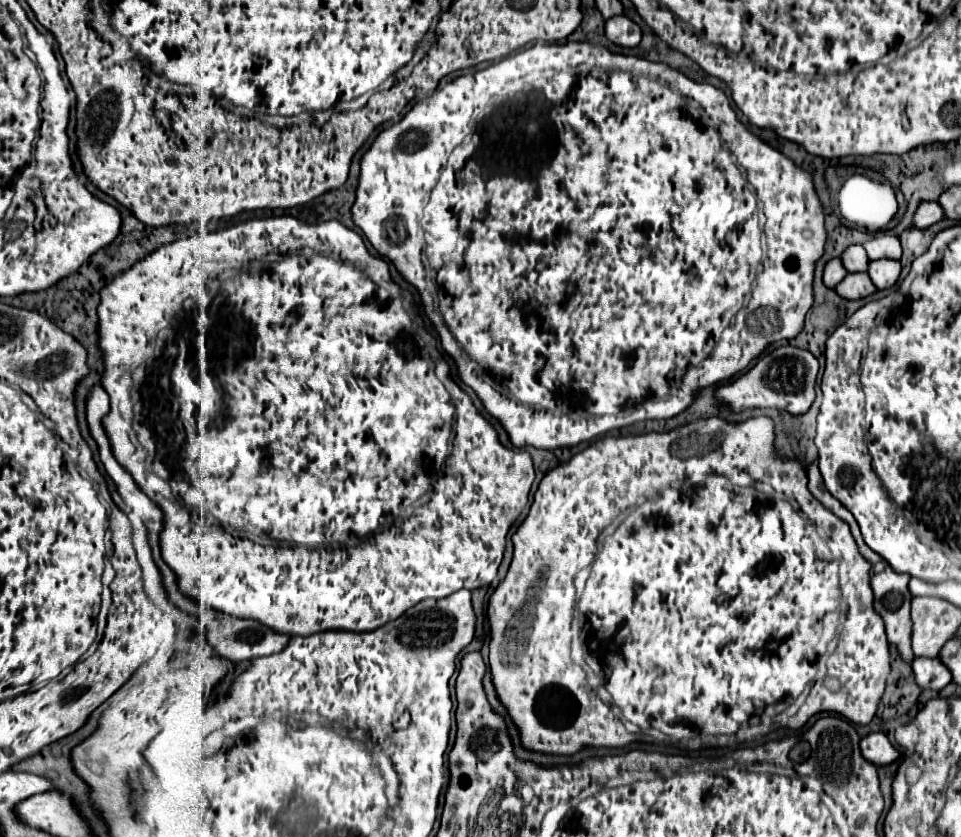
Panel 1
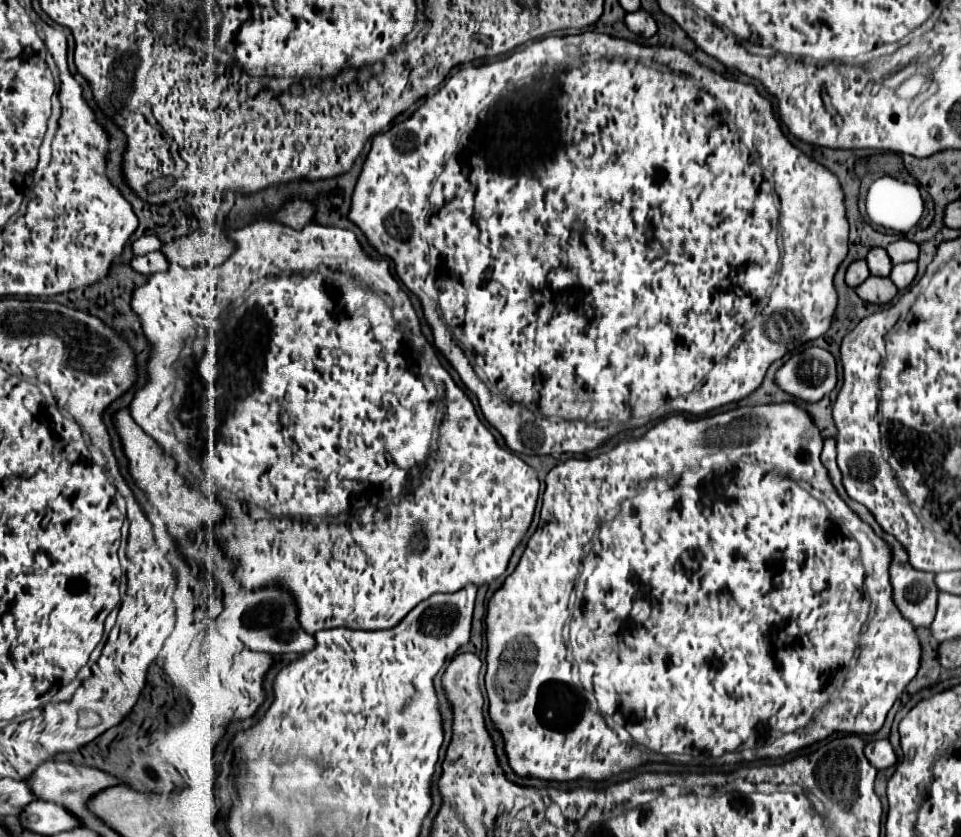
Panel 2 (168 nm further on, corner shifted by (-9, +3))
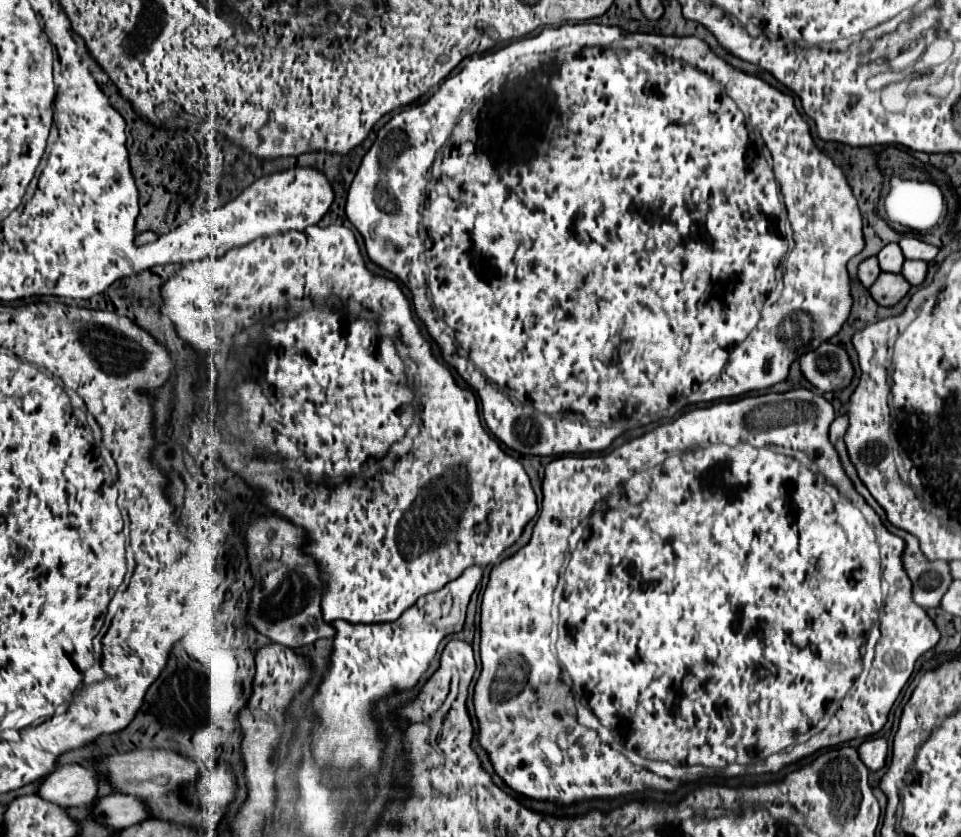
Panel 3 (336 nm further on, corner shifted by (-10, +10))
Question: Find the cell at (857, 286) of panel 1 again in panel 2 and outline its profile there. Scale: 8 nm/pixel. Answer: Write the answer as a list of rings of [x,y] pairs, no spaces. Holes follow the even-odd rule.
[[[869,277],[865,283],[855,287],[857,295],[869,303],[889,303],[897,295],[897,287],[887,277]]]

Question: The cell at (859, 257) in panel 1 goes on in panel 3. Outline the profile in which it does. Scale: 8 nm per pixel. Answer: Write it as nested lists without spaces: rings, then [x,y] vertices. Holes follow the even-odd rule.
[[[888,244],[878,252],[878,260],[880,260],[880,268],[882,272],[902,272],[902,264],[904,264],[904,256],[902,250],[898,250],[898,244]]]

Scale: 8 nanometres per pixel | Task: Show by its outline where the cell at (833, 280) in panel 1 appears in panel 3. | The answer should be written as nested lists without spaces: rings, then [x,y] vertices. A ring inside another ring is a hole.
[[[876,256],[874,258],[866,258],[858,268],[858,278],[866,288],[870,288],[876,282],[878,274],[880,274],[880,266],[878,266],[878,258]]]

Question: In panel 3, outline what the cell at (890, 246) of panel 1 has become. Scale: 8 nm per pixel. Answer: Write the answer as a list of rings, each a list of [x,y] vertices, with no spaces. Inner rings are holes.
[[[910,234],[904,236],[898,244],[900,244],[902,252],[904,252],[904,258],[908,258],[908,260],[932,262],[932,260],[936,258],[938,250],[940,250],[940,248],[936,248],[936,246],[932,246],[932,244],[926,244],[926,242],[922,242],[922,240],[918,240],[918,238],[910,236]]]

